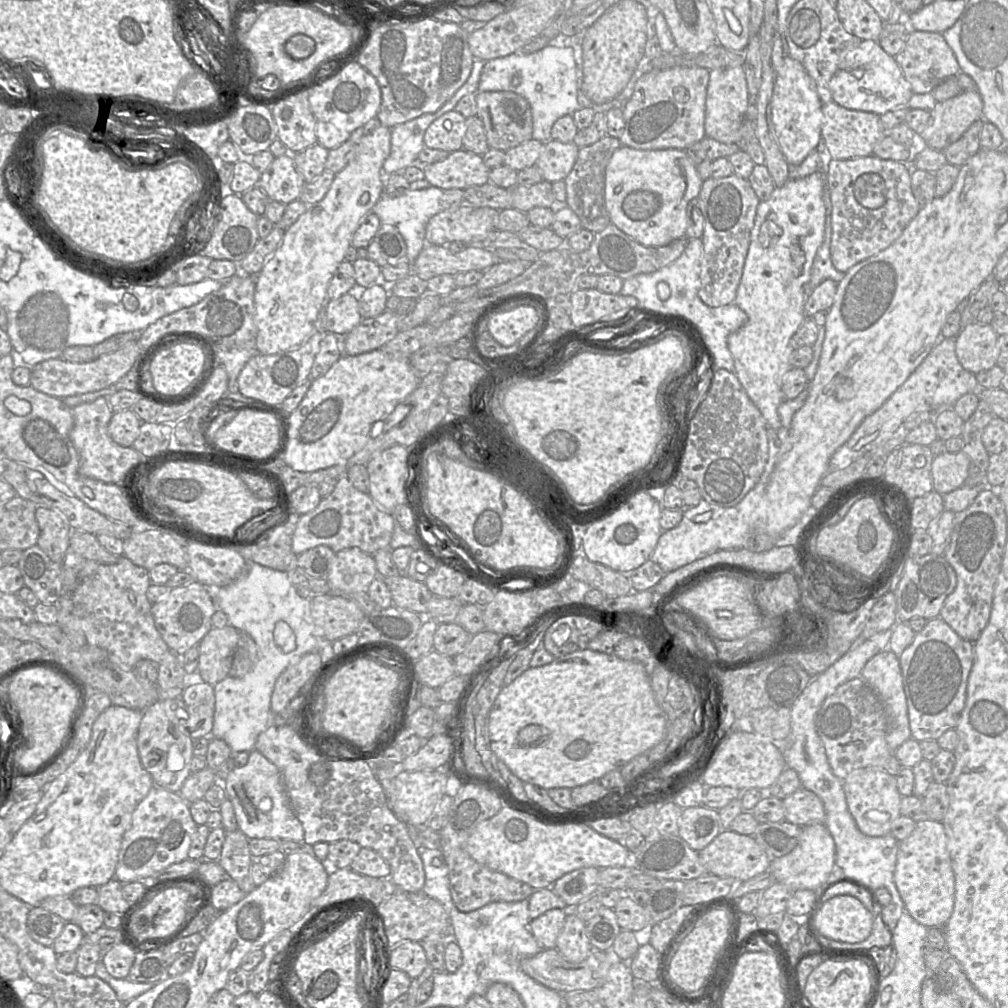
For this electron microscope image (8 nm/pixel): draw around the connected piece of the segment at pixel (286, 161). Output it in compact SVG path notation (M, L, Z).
M290 153L275 157L270 166L260 174L258 186L269 200L285 205L299 199L305 180L298 172Z

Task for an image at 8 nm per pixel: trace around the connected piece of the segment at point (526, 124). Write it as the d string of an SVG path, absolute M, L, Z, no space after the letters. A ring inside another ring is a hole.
M509 91L477 92L477 116L481 119L490 148L506 152L532 139L533 118L530 104Z

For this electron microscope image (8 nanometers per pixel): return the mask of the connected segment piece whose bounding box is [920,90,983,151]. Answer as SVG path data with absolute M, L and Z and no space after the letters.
M977 90L962 91L955 97L936 102L929 112L928 124L920 136L927 147L943 151L976 120L983 118L983 102Z

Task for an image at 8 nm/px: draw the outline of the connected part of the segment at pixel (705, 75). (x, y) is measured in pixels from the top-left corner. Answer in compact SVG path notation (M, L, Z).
M673 67L669 69L645 69L637 80L633 94L623 108L625 128L621 145L634 149L687 149L705 137L705 110L710 70L702 67Z

